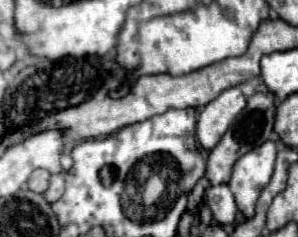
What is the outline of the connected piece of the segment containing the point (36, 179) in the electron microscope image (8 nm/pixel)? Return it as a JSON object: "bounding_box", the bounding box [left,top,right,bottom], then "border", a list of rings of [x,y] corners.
{"bounding_box":[27,169,51,193],"border":[[[35,169],[35,171],[31,173],[27,185],[29,185],[29,189],[35,191],[35,193],[45,193],[47,187],[49,187],[49,177],[51,177],[49,171],[45,171],[45,169]]]}

